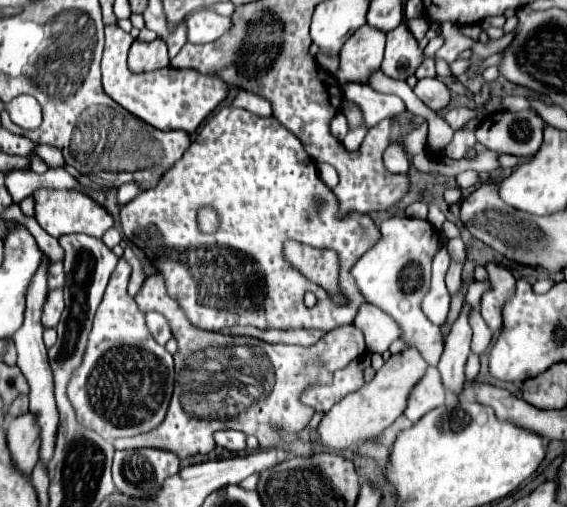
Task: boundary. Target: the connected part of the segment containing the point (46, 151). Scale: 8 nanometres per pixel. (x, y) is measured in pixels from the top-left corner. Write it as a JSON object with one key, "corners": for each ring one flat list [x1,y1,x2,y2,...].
{"corners":[[36,145,36,149,32,151,32,155,38,155,50,169,58,169,58,167,66,165,60,149,50,147,50,145]]}

